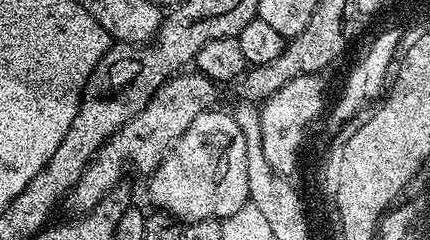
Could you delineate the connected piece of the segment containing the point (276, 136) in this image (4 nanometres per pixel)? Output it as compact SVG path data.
M318 74L296 76L296 80L288 80L280 92L261 103L258 115L260 116L260 132L262 133L262 147L264 160L272 164L277 174L290 176L298 166L298 153L302 150L302 141L306 138L306 125L323 117L322 110L322 82Z

